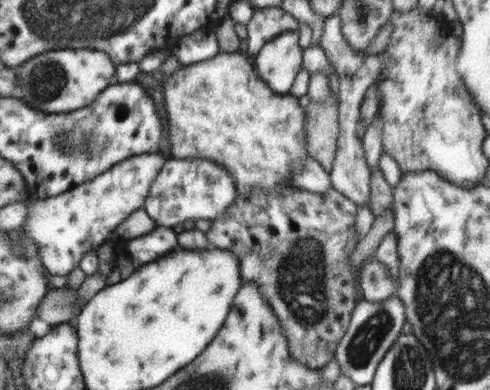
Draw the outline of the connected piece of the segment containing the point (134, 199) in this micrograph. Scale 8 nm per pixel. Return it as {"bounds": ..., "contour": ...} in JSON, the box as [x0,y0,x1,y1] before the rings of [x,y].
{"bounds":[20,153,164,277],"contour":[[[156,153],[128,157],[85,184],[60,196],[38,200],[28,207],[26,222],[20,231],[28,239],[36,241],[47,271],[55,276],[67,277],[79,266],[86,252],[96,251],[103,242],[111,240],[118,224],[142,206],[164,161],[162,155]]]}

